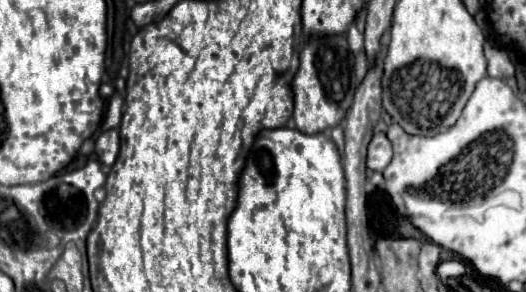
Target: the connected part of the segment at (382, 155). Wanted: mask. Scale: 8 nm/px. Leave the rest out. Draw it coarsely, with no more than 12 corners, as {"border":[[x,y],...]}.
{"border":[[385,132],[369,144],[367,168],[383,172],[393,158]]}

